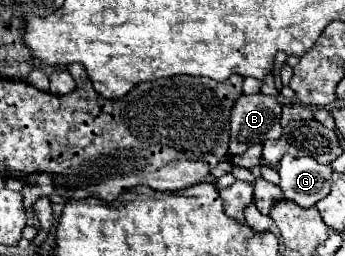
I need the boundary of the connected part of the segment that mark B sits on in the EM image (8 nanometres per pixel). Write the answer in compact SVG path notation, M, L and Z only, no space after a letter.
M242 94L230 116L230 154L242 154L250 146L282 136L282 106L274 96Z

